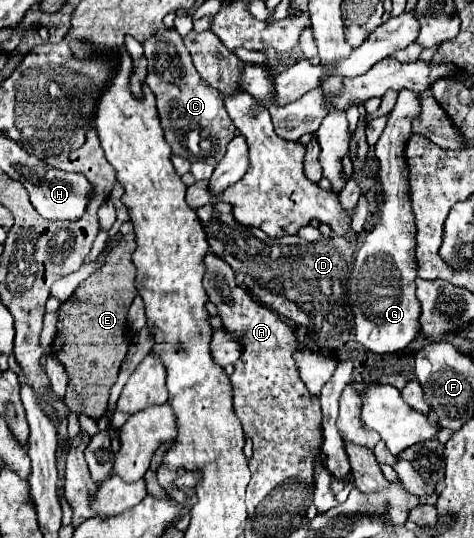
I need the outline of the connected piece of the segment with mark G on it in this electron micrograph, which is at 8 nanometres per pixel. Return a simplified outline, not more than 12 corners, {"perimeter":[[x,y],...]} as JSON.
{"perimeter":[[402,88],[374,146],[380,222],[348,282],[356,340],[402,352],[420,330]]}

